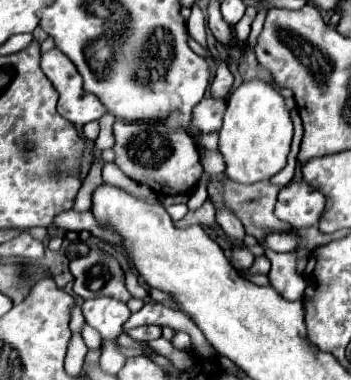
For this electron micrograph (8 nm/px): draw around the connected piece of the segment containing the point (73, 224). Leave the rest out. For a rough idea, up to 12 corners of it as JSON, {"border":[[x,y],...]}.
{"border":[[91,212],[57,214],[53,226],[63,232],[89,230],[97,238],[119,244],[113,232],[101,228]]}

